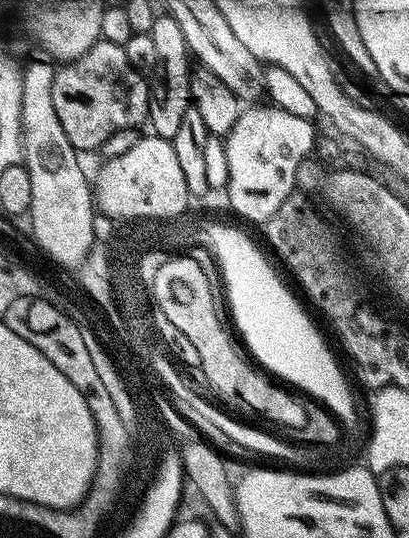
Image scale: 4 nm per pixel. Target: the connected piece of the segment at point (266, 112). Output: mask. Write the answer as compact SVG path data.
M254 104L243 109L224 141L228 158L230 206L242 218L265 224L296 190L296 172L315 149L315 123L292 116L273 104Z

